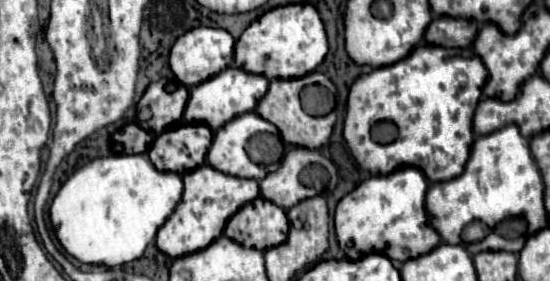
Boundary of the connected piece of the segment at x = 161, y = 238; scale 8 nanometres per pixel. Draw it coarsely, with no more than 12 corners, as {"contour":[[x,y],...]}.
{"contour":[[210,164],[184,174],[182,200],[158,230],[170,258],[222,236],[260,194],[256,180]]}

